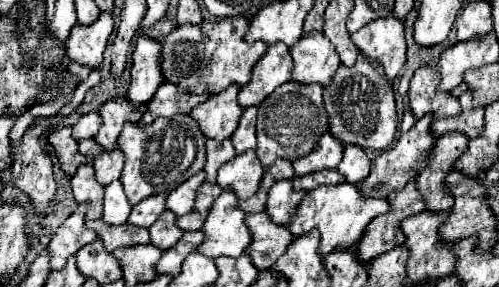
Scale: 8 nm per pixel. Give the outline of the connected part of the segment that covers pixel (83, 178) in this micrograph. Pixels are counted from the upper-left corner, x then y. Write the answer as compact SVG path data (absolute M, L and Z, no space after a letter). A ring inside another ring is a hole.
M84 164L78 168L76 176L70 180L72 184L72 194L74 200L80 202L88 202L88 212L86 218L88 220L96 220L102 218L102 196L104 196L104 186L96 182L94 178L94 170L90 164Z

